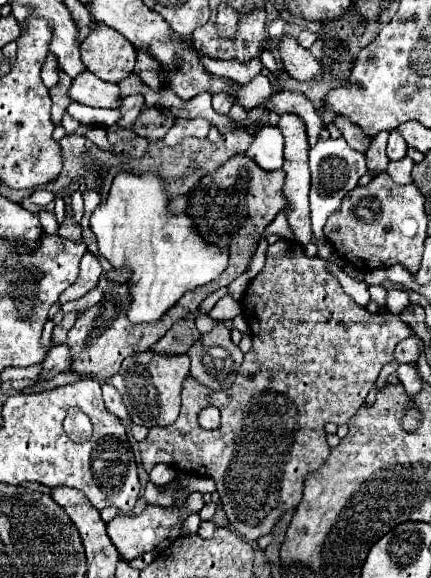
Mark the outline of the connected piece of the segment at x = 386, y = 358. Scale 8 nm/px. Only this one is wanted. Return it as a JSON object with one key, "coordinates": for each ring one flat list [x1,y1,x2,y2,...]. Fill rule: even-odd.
{"coordinates":[[280,239,276,241,274,245,268,245,268,251,266,251,266,265,264,269,248,283,246,291,244,291,244,297,242,297,242,311,244,311,244,317,248,321,248,327,250,327,250,337,252,337,252,349,244,355,244,361,242,361,242,367,236,375,236,381,232,383,230,391,210,391,208,387,202,387,202,383,198,383,192,375,188,375,182,383,182,409,180,409,180,415,178,419,170,425,170,427,154,427,150,429,148,437,144,441,140,441,140,455,142,455,142,465,146,471,150,471,156,463,168,463,172,467,180,467,182,471,186,473,192,473,192,475,198,475,198,477,212,477,216,481,216,491,220,493,220,503,222,503,222,509,226,511,226,517,228,521,234,525,234,529,250,543,256,543,262,535,268,535,274,527,274,523,278,523,278,519,286,513,286,511,292,511,296,507,296,503,302,499,302,481,304,477,310,473,310,471,316,471,324,459,328,457,328,443,326,443,326,431,324,431,324,425,328,421,336,421,336,423,348,423,350,417,362,407,368,391,372,389,372,385,376,383,376,377,380,373,380,369,390,363,394,357,394,347,406,339,406,337,412,337,414,335,414,329,400,321,400,315,396,313,390,313,390,311,378,311,378,313,370,313,366,307,354,303,354,299,350,295,344,293,340,281,330,275,326,271,326,263,324,259,320,257,308,257,304,253,304,247,298,243,298,241,286,241,286,239],[208,405,214,405,220,409,222,413,222,423,218,429,214,431,204,431,198,421,196,421,196,415,202,407,208,407]]}

